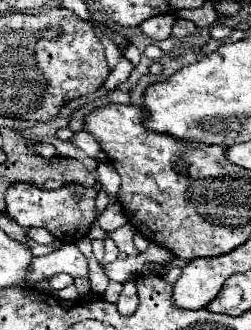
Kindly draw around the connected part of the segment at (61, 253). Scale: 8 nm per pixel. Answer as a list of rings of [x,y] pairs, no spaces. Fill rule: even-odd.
[[[74,243],[60,245],[54,253],[44,257],[32,257],[26,281],[38,285],[44,279],[50,279],[58,273],[68,273],[72,277],[88,277],[88,263]]]

